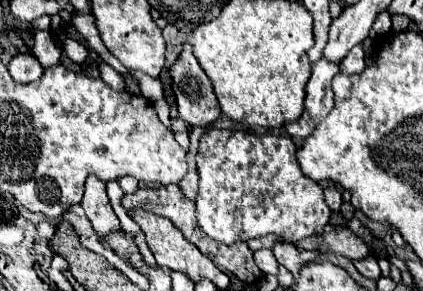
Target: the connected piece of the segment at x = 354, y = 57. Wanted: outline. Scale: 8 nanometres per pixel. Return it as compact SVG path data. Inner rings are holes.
M356 46L348 52L348 56L342 60L342 72L344 74L358 74L366 66L366 52L362 46Z

